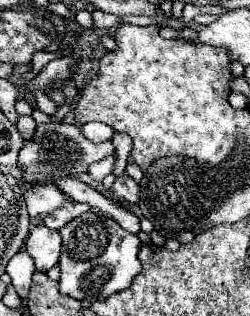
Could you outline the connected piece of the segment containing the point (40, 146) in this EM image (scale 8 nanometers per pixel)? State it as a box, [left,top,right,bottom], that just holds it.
[18,122,114,184]

